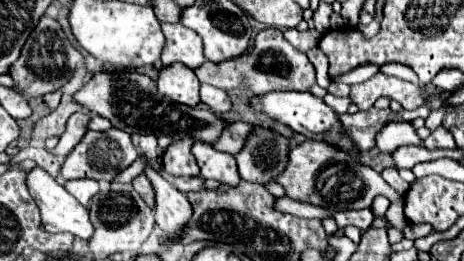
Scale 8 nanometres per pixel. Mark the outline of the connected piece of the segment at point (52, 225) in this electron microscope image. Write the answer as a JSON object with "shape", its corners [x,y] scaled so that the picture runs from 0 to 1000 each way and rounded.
{"shape":[[[78,640],[60,663],[60,724],[86,801],[95,885],[103,893],[147,885],[177,923],[190,923],[198,908],[203,870],[190,839],[190,801],[172,785],[95,648]]]}

